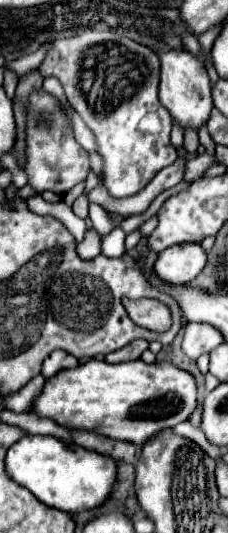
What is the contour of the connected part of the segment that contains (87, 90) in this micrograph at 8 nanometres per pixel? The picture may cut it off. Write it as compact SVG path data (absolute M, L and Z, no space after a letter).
M87 30L73 38L49 42L47 54L37 68L43 78L53 76L61 82L69 104L95 134L97 152L103 158L99 184L105 186L113 198L139 194L159 170L173 164L177 158L177 152L169 142L173 122L169 112L163 112L164 106L157 96L159 70L159 56L151 48L111 30Z

